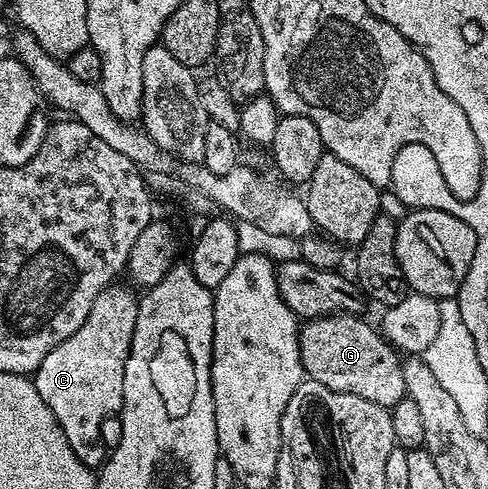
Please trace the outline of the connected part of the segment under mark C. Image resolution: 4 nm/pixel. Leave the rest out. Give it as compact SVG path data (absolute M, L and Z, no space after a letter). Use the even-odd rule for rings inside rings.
M120 282L104 288L102 294L94 298L86 322L82 322L70 338L54 346L34 374L38 394L42 394L42 402L50 406L58 426L62 426L70 450L93 470L99 469L106 459L99 427L104 419L117 415L124 406L124 367L132 349L140 309L137 293L128 288L123 288Z

